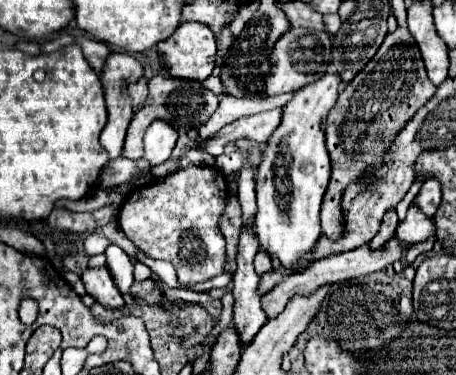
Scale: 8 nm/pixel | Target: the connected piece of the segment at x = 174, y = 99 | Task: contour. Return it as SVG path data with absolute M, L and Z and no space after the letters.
M154 76L148 80L148 90L150 90L150 94L146 98L146 104L140 108L140 112L134 114L134 118L128 126L128 134L126 134L126 142L124 142L124 156L130 160L142 158L142 136L154 120L162 118L164 122L170 122L178 132L188 132L192 128L200 128L218 108L218 96L212 90L204 88L202 82L198 82L198 80Z

